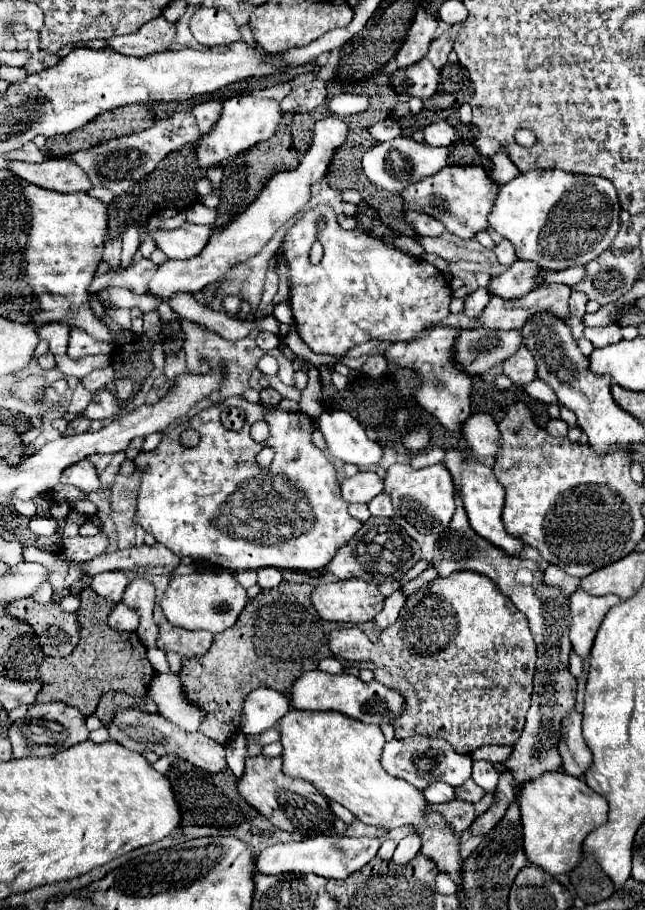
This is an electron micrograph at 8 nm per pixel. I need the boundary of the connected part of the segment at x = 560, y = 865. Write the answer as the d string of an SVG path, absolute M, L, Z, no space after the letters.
M564 771L544 773L542 777L526 783L520 791L520 811L522 811L522 825L524 825L524 851L530 863L542 867L546 873L560 875L570 873L582 861L582 845L584 839L608 819L606 799L594 793L580 777L572 777Z

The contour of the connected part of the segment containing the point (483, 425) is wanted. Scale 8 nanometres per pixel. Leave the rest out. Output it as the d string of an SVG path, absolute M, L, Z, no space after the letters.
M488 413L472 415L462 427L466 443L472 447L472 455L480 457L494 457L500 449L500 431L498 424Z

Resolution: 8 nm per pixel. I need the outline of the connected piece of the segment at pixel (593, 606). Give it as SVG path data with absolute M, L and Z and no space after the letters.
M576 591L568 599L570 615L572 615L572 625L570 625L570 641L572 649L582 657L590 657L590 649L596 637L596 631L608 613L610 607L620 603L620 597L616 595L602 595L594 597L584 591Z

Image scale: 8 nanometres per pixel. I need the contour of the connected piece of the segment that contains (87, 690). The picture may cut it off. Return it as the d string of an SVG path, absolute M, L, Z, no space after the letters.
M86 587L80 593L82 605L78 609L82 633L76 649L62 659L46 657L40 665L40 679L44 683L36 703L60 701L64 705L76 707L84 717L92 715L100 697L108 691L122 691L132 697L146 697L148 685L154 677L154 669L146 659L146 647L136 633L120 633L108 627L106 619L114 603L98 597L94 589Z

